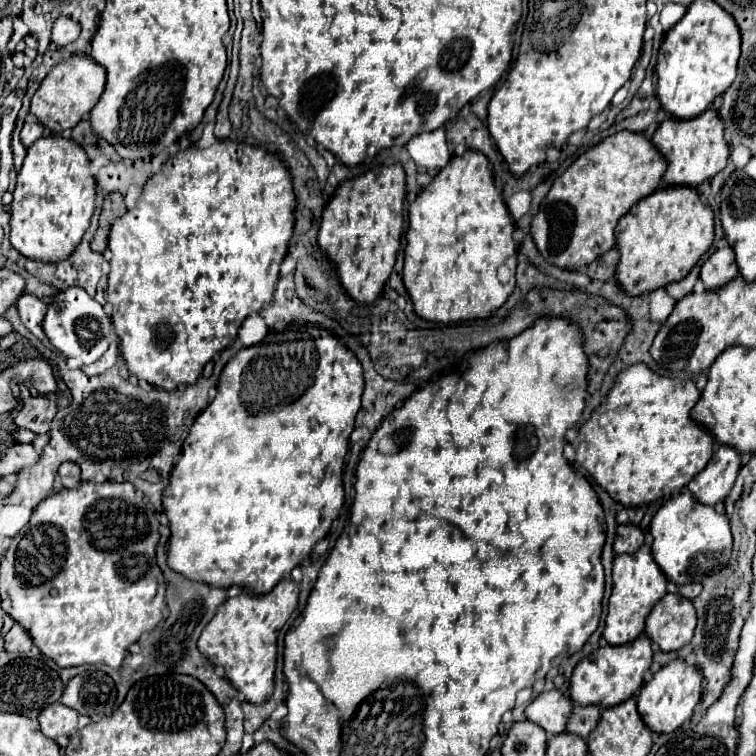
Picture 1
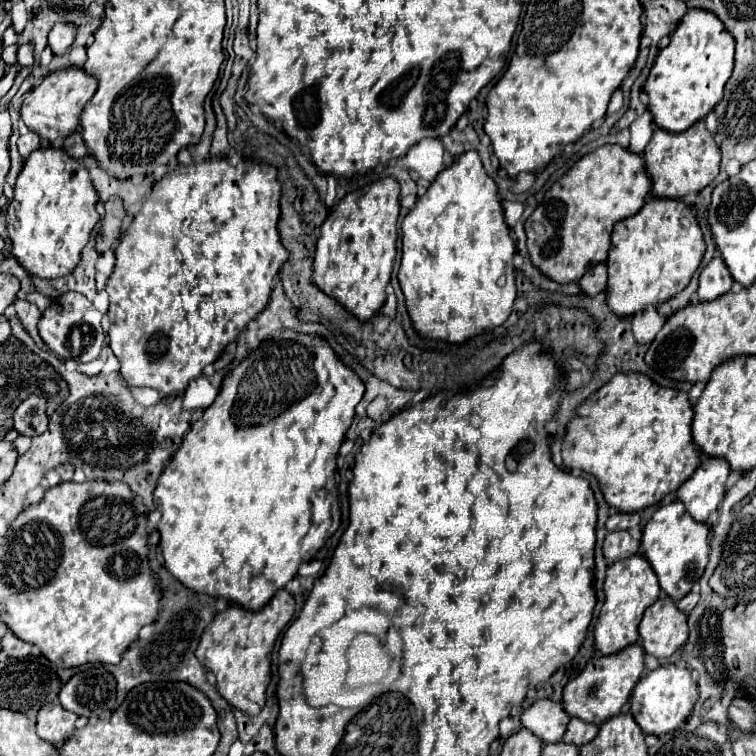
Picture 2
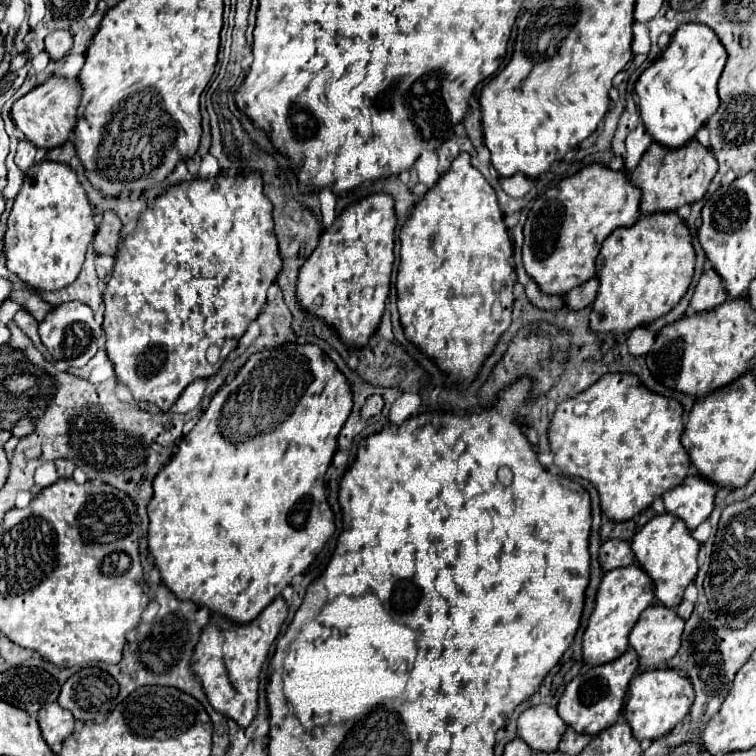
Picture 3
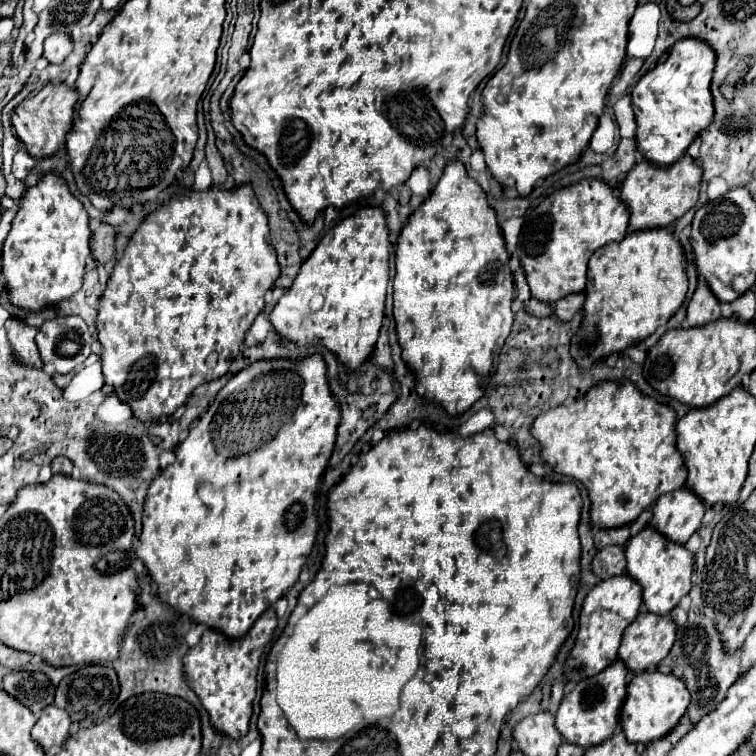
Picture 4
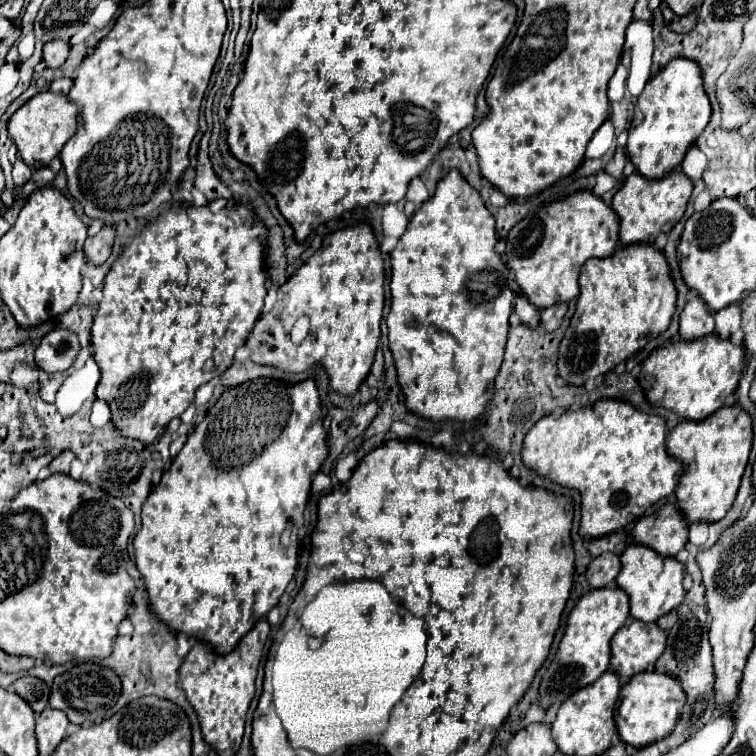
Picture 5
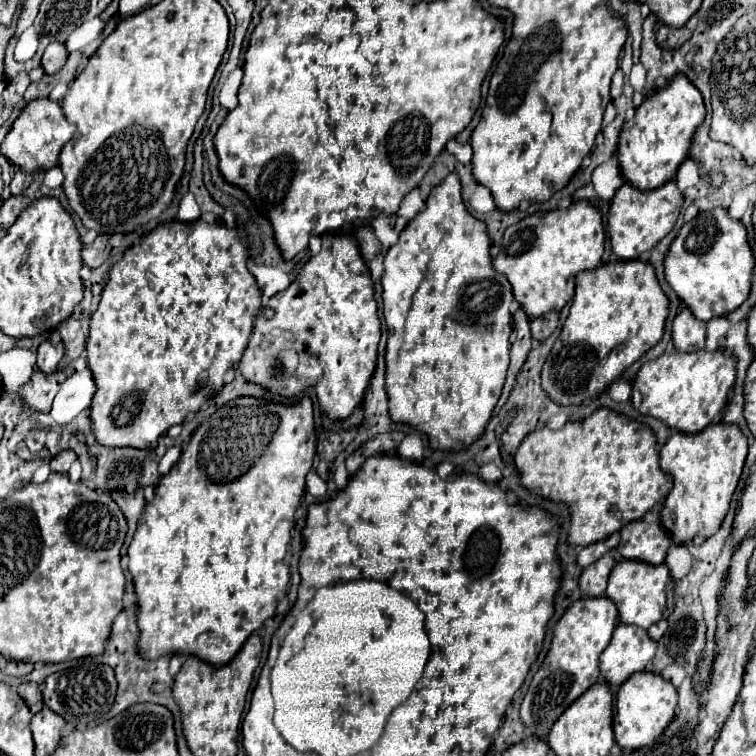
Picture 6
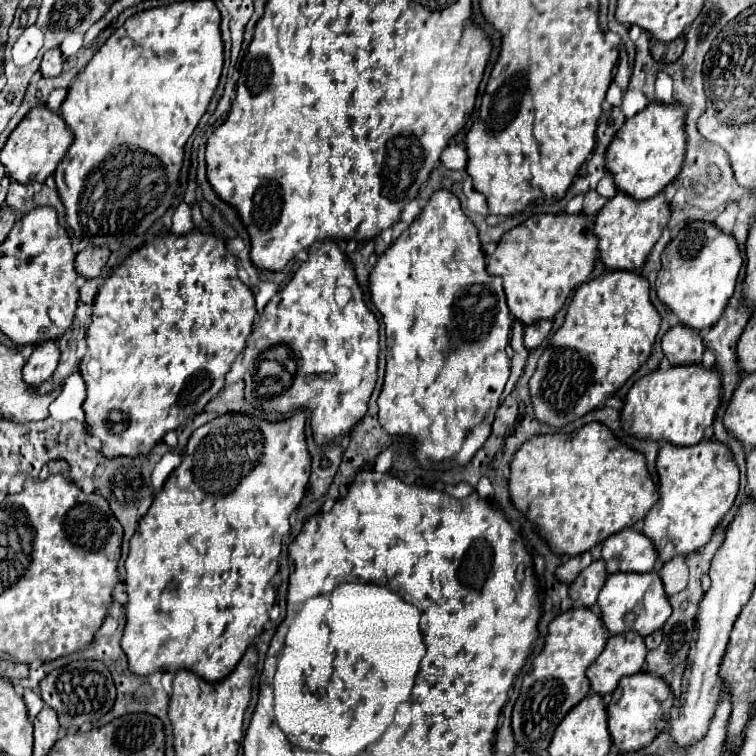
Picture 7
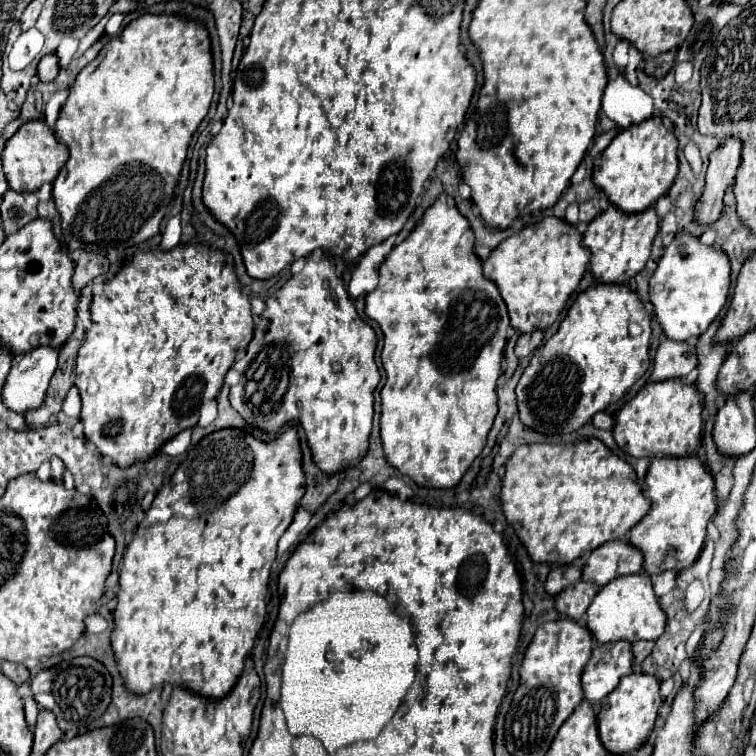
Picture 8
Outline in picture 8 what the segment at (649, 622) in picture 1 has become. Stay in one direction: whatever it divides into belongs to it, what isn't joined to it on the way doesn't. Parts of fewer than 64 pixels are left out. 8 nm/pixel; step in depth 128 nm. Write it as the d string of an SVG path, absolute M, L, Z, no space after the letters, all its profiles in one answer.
M620 640L612 644L598 644L582 672L584 698L588 702L606 698L618 686L620 678L632 672L632 664L632 642Z

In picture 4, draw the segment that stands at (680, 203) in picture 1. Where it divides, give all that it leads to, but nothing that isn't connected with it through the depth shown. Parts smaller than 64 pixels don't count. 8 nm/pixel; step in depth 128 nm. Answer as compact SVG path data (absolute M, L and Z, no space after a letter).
M640 230L636 234L628 234L622 242L610 242L596 250L588 264L588 284L586 284L586 302L584 302L584 320L578 334L572 338L572 358L580 368L590 368L600 358L622 352L630 344L638 344L648 338L658 326L666 324L666 320L680 308L684 296L688 292L688 276L686 276L686 254L682 244L674 238L674 234L664 230Z

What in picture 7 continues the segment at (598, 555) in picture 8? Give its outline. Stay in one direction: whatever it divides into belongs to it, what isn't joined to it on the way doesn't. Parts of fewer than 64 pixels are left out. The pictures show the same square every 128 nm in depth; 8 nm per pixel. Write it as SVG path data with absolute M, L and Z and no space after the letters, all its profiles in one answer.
M624 528L616 534L612 534L610 538L606 538L606 542L602 544L602 558L606 560L606 568L608 574L614 572L648 572L654 568L656 558L656 548L652 546L650 538L644 538L644 532L638 532L634 528Z

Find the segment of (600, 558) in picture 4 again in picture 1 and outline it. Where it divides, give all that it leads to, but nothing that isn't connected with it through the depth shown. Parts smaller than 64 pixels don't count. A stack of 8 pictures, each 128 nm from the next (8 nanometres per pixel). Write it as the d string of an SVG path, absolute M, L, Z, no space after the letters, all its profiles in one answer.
M620 524L616 530L616 540L614 540L614 554L632 554L636 552L642 544L646 542L646 536L640 526L634 524Z

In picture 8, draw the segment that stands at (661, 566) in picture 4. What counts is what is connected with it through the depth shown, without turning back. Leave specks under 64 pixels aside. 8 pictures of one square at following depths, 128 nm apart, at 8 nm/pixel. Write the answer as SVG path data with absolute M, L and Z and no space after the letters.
M646 574L620 576L606 586L602 586L588 608L588 630L592 630L596 642L616 642L616 640L656 640L666 630L666 614L654 594L652 580Z

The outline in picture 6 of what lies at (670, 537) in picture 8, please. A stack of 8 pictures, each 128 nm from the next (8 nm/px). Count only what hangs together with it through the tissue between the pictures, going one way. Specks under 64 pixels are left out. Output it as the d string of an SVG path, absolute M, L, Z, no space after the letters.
M716 422L704 428L700 434L672 432L672 436L660 448L660 466L674 476L674 486L666 498L660 520L674 536L676 544L696 536L708 538L718 532L730 508L746 456L748 440L738 426L724 426L724 422Z

